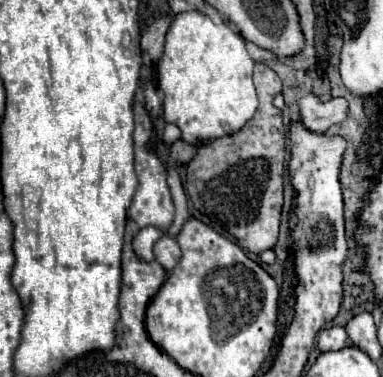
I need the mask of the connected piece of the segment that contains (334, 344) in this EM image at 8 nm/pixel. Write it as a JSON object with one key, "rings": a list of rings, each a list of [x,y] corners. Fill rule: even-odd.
{"rings":[[[330,326],[324,328],[318,334],[318,348],[320,352],[334,352],[334,350],[342,350],[348,344],[348,336],[344,332],[342,326]]]}

